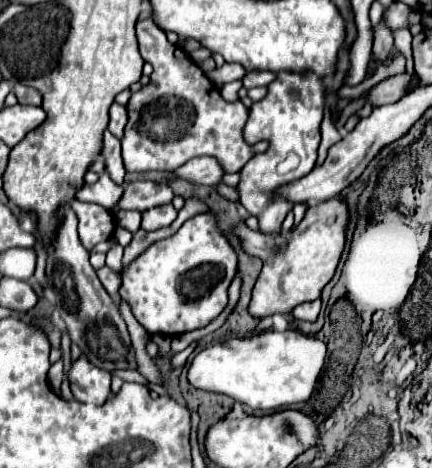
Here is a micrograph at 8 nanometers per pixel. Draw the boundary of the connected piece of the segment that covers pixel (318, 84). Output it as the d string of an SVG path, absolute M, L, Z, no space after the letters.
M278 71L276 79L272 81L272 85L268 85L268 93L262 101L254 103L248 111L248 123L244 125L244 141L246 143L258 143L262 139L270 141L268 151L264 153L256 153L252 155L252 161L248 161L242 169L240 169L240 183L238 183L238 191L240 191L240 203L246 207L248 213L252 213L254 217L258 217L258 231L260 233L280 233L280 225L286 217L286 213L292 209L290 203L282 201L282 199L270 199L266 193L300 179L302 175L306 175L308 171L314 169L316 163L316 151L320 145L320 123L324 117L324 97L326 97L326 85L324 79L320 79L318 75L312 75L312 71L304 71L304 75L296 75L292 71Z

